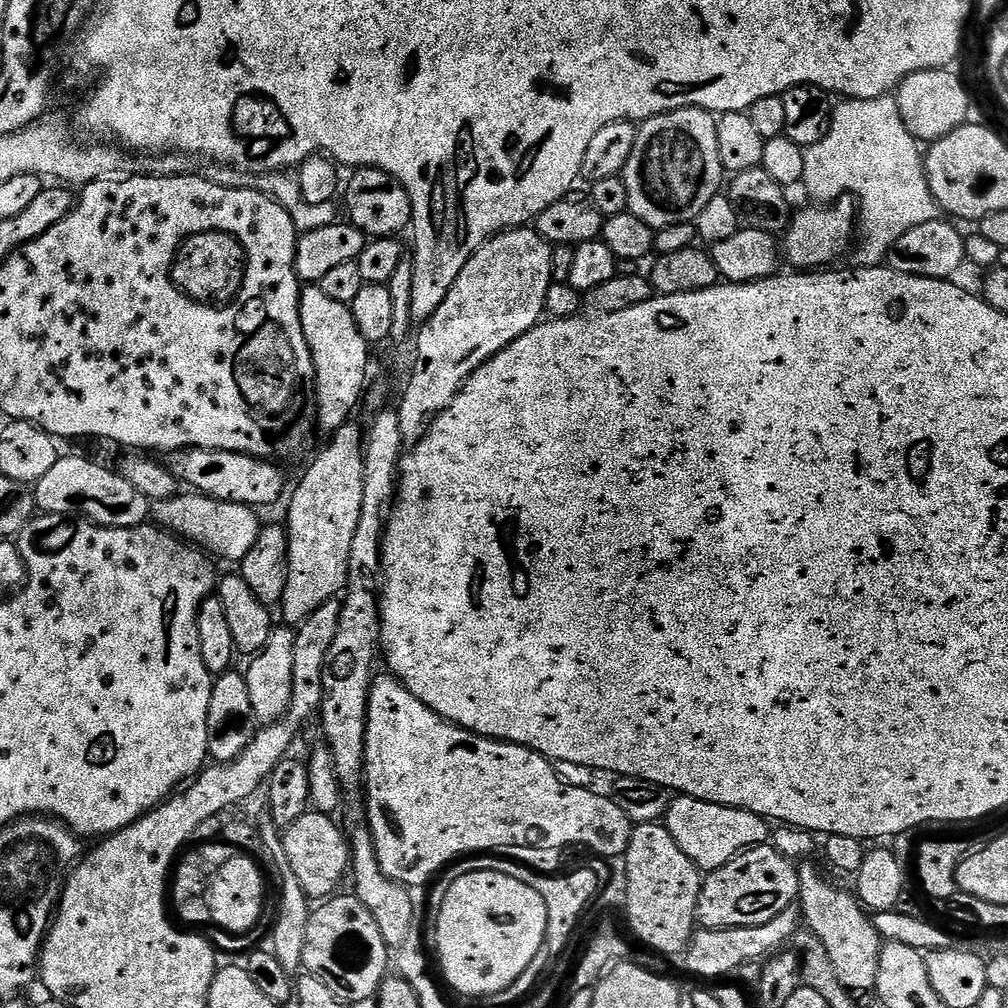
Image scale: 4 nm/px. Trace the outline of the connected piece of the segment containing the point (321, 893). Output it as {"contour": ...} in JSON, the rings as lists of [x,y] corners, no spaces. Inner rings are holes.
{"contour":[[[309,810],[298,822],[283,829],[282,839],[290,867],[298,878],[302,890],[309,901],[323,902],[341,891],[340,883],[345,883],[350,872],[350,849],[345,829],[335,824],[331,815]]]}

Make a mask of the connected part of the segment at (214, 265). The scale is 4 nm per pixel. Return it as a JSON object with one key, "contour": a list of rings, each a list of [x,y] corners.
{"contour":[[[200,230],[198,238],[178,242],[173,259],[173,273],[178,274],[178,285],[194,302],[212,307],[224,307],[238,302],[238,293],[242,292],[240,284],[246,284],[246,264],[242,260],[242,246],[228,238],[228,232]]]}

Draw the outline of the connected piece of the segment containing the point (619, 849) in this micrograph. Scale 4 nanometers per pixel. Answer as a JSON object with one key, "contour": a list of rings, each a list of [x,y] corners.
{"contour":[[[391,674],[377,675],[368,689],[368,721],[364,724],[364,784],[366,785],[366,823],[372,832],[374,846],[378,854],[378,866],[382,866],[382,874],[391,880],[398,880],[405,886],[424,884],[439,868],[444,868],[455,856],[461,858],[469,854],[492,854],[496,848],[568,848],[571,844],[581,844],[600,856],[623,857],[628,851],[628,843],[634,827],[632,821],[618,810],[611,795],[599,796],[591,787],[575,788],[565,784],[556,773],[553,761],[538,755],[534,750],[511,744],[505,740],[491,740],[489,736],[479,736],[465,728],[459,728],[448,720],[443,720],[434,710],[426,706],[426,702],[418,702],[410,690]]]}

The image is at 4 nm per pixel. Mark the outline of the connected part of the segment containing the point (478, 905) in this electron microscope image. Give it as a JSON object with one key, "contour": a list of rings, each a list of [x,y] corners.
{"contour":[[[464,870],[464,873],[449,886],[444,892],[443,912],[436,916],[436,956],[440,959],[439,975],[444,975],[443,983],[453,988],[460,996],[484,996],[491,998],[494,994],[505,992],[510,985],[518,982],[518,978],[526,969],[533,967],[537,962],[536,955],[541,955],[544,939],[548,933],[548,911],[546,902],[542,902],[542,894],[538,890],[533,890],[531,886],[526,886],[526,882],[518,882],[518,878],[509,878],[508,875],[491,870]]]}

